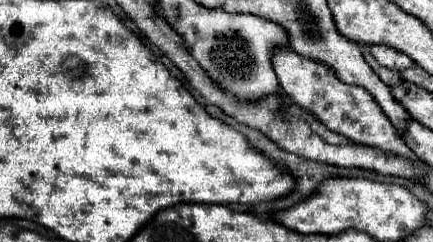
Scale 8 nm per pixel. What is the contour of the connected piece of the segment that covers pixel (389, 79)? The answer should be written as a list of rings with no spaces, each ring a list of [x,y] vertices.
[[[358,43],[360,45],[360,51],[364,53],[364,59],[372,65],[372,69],[380,75],[380,79],[386,83],[386,85],[398,85],[400,81],[402,81],[402,77],[400,77],[400,73],[398,71],[388,71],[386,67],[382,67],[372,55],[370,55],[370,49],[368,49],[368,45],[362,45],[362,43]]]

